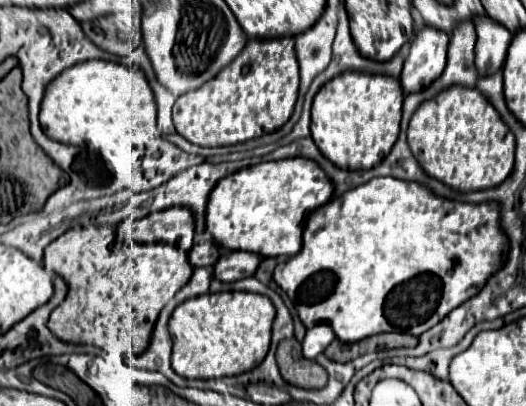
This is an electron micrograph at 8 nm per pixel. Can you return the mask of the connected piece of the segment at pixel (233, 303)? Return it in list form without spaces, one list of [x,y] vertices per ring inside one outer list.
[[[247,291],[205,293],[183,301],[169,319],[173,369],[187,379],[231,377],[251,371],[269,353],[275,313],[269,297]]]

